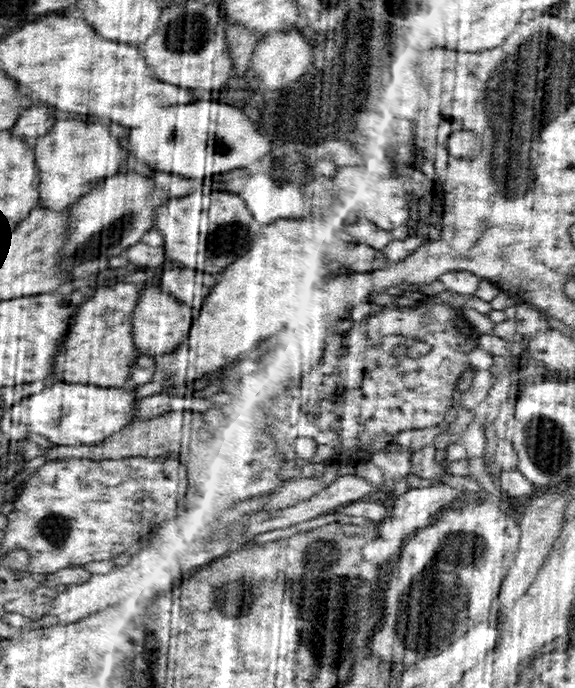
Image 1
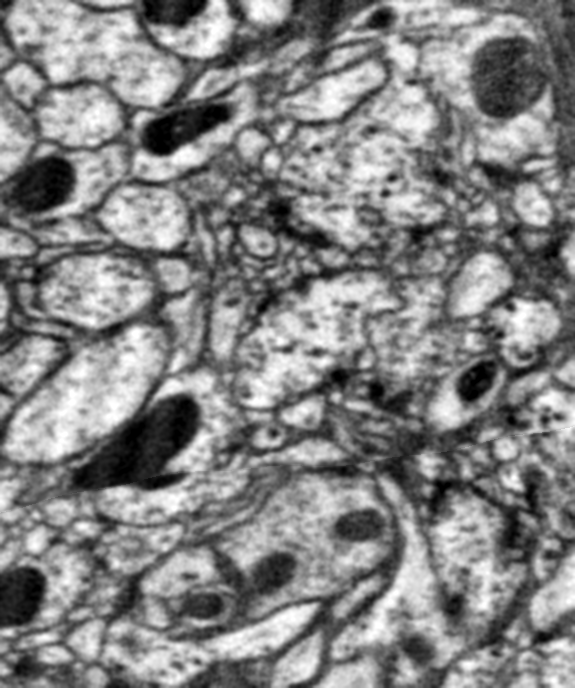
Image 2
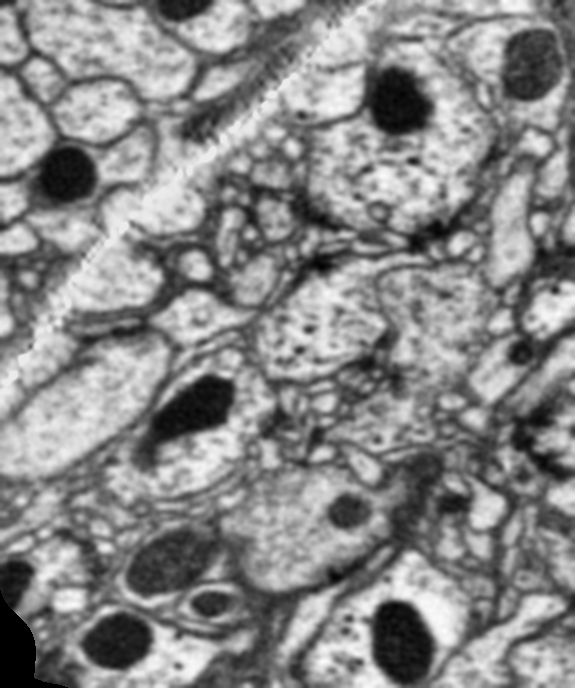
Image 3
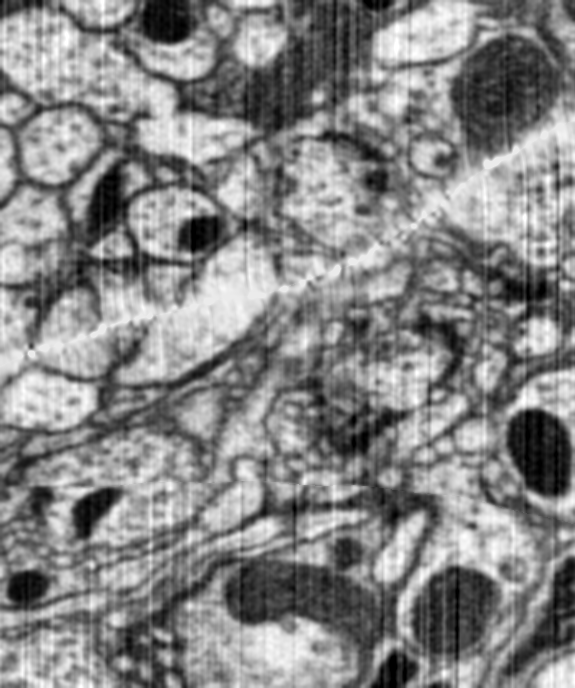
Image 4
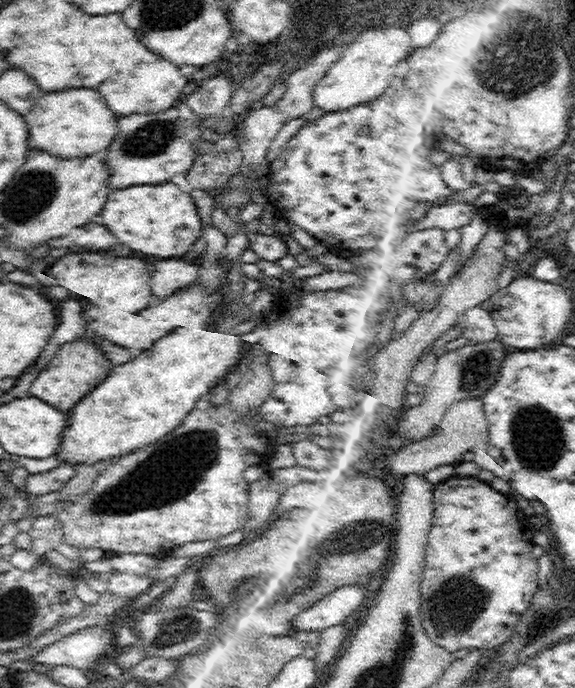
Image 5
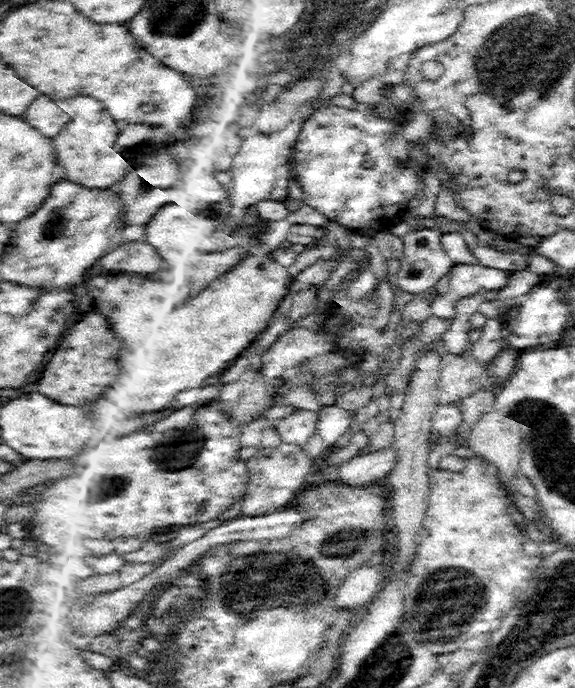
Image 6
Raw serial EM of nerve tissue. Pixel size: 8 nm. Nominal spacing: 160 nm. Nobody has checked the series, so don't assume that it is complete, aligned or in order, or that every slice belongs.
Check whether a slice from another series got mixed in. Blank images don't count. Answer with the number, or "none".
none

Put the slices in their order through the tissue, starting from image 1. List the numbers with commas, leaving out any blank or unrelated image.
1, 4, 6, 5, 2, 3

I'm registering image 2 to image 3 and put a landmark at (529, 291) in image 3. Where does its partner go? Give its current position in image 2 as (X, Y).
(504, 301)

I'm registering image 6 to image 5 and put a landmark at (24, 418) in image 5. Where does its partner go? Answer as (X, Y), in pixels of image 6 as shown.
(19, 417)

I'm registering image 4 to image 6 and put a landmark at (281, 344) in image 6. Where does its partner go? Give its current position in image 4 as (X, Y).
(261, 342)

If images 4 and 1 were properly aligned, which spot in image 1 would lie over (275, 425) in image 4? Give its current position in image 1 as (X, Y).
(282, 423)

